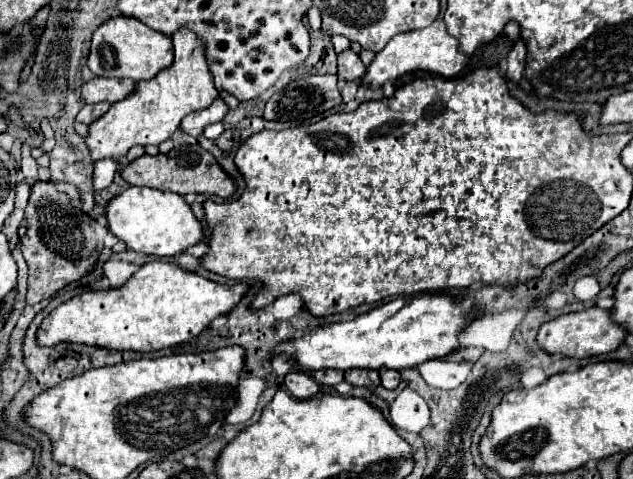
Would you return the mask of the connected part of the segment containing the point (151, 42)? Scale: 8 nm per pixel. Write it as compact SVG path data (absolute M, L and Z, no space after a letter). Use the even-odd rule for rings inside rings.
M117 16L99 26L93 34L91 54L89 54L89 70L95 76L105 78L131 78L135 82L151 80L161 70L173 64L173 40L163 32L155 32L147 24L139 22L131 16Z

